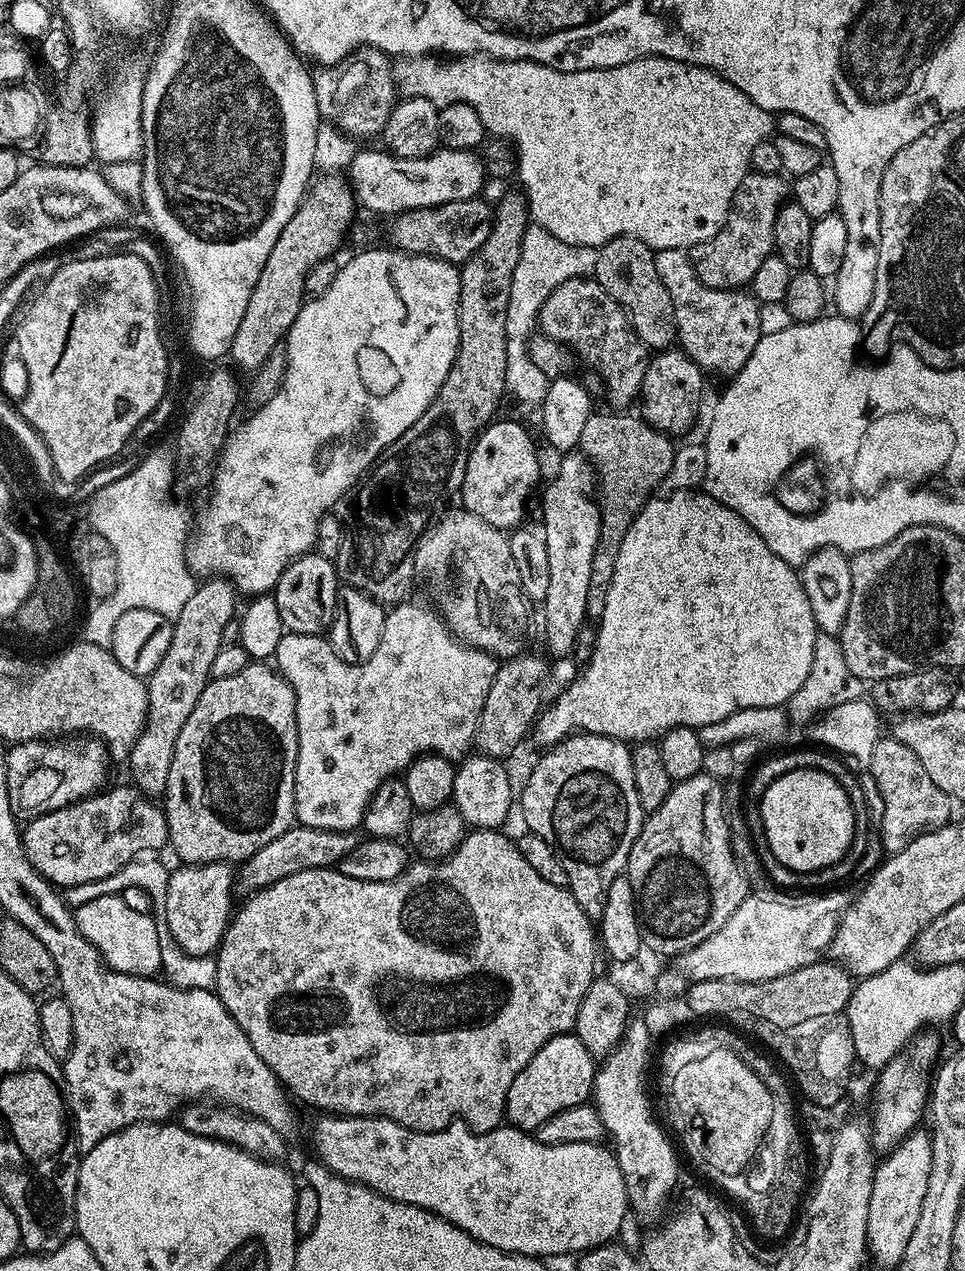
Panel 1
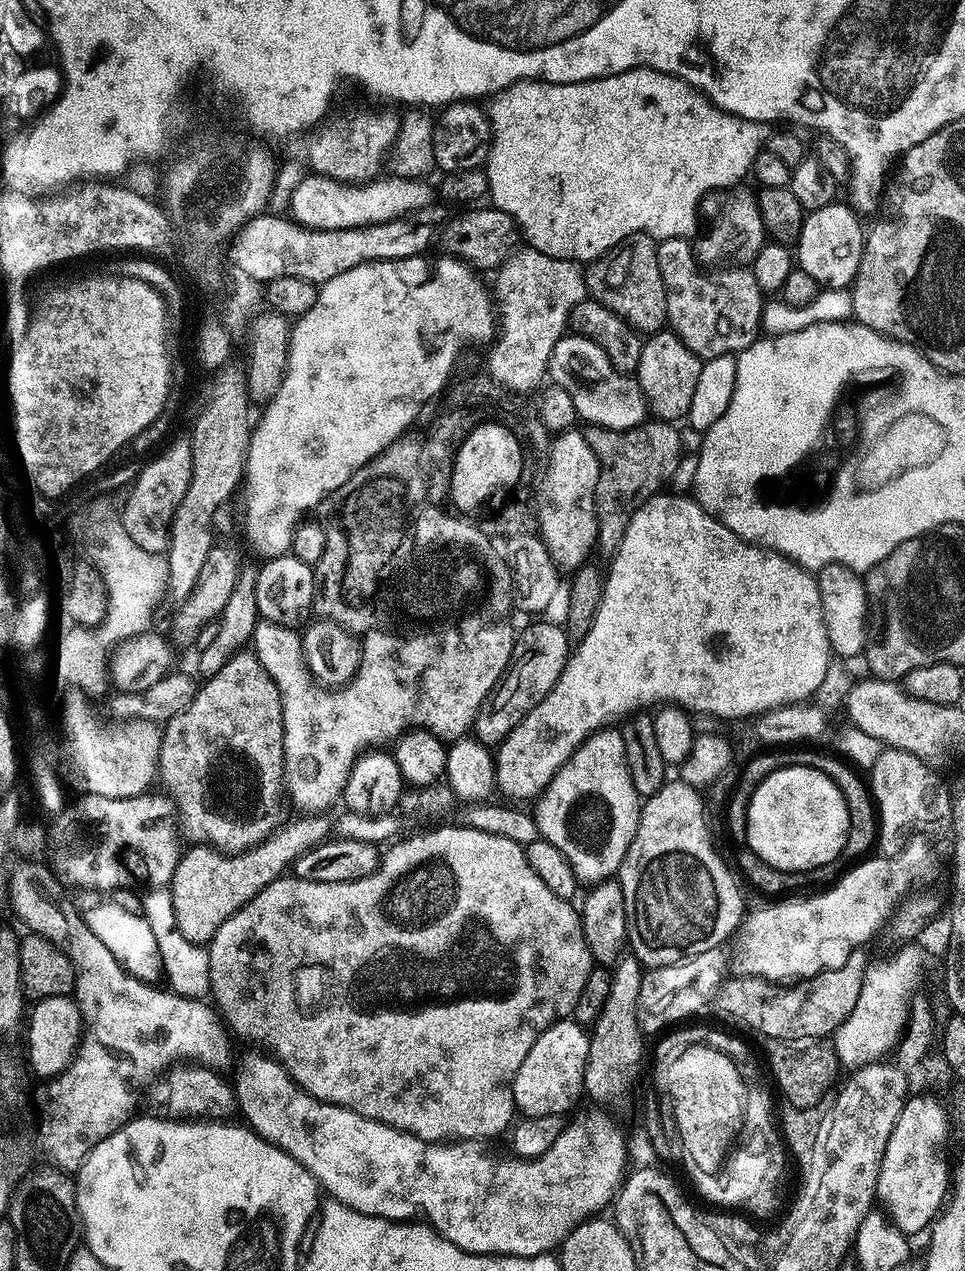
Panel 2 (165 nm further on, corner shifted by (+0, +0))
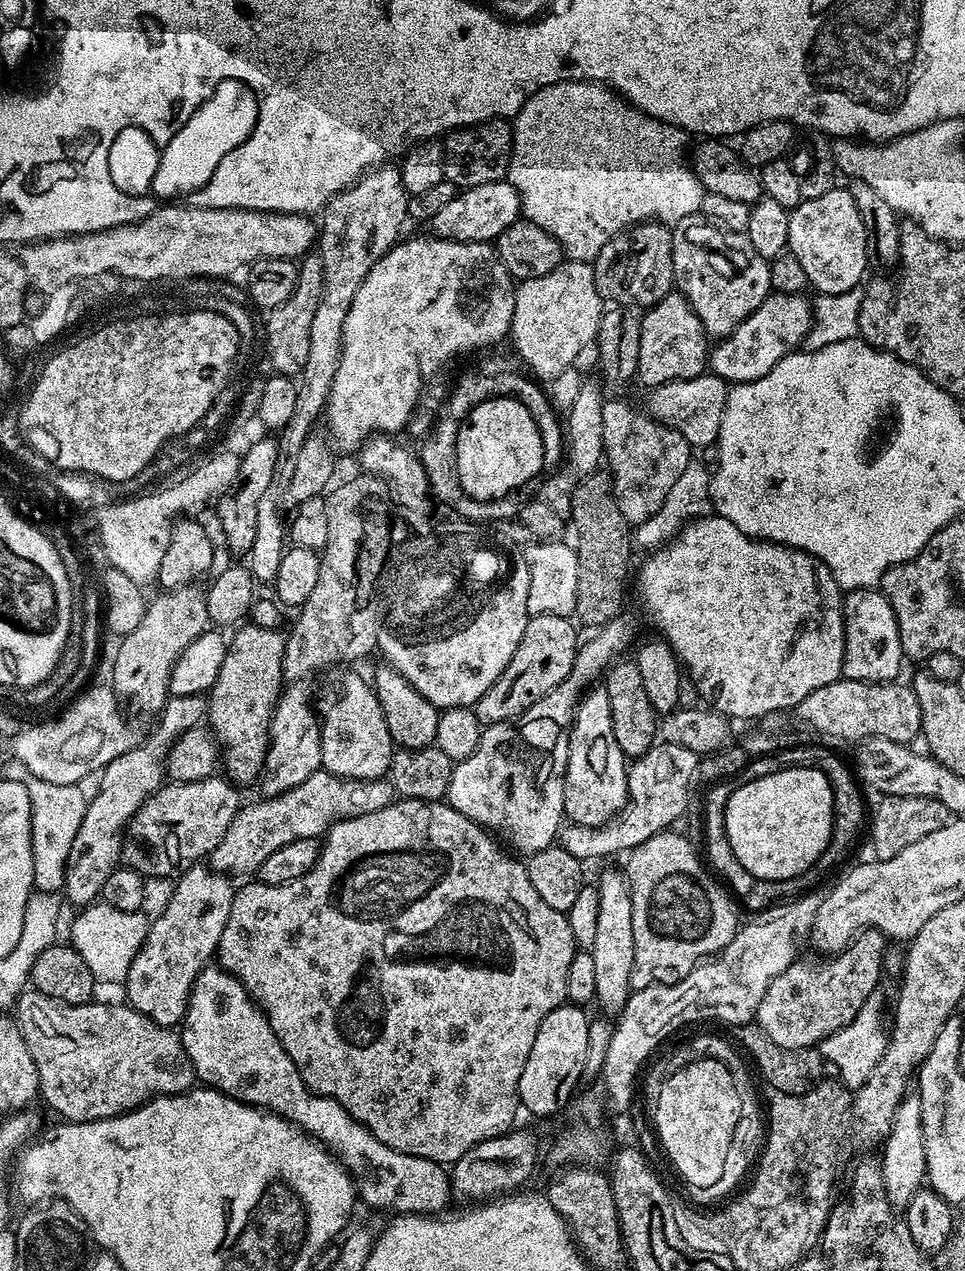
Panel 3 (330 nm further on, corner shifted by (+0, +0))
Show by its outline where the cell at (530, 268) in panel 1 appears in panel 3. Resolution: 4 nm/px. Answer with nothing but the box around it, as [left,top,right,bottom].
[510,259,605,382]

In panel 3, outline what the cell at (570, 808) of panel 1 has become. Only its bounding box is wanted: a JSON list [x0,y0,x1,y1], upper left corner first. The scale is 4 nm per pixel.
[564,686,628,826]

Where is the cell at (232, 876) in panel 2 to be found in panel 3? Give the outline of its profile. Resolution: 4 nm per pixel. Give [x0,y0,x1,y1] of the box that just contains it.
[210,770,397,877]

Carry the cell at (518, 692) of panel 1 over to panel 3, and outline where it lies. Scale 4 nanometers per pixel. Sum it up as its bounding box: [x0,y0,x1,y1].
[474,614,578,725]

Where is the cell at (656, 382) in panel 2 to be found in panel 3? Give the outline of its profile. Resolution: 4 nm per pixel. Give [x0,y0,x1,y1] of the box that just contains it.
[636,290,710,390]

